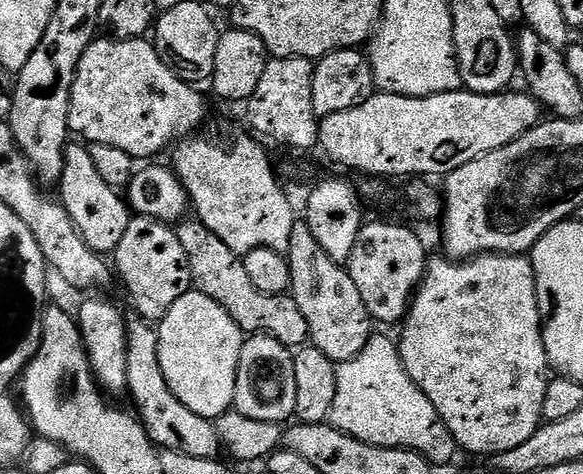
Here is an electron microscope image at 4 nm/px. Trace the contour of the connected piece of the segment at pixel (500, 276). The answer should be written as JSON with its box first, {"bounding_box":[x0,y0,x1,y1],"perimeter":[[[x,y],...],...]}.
{"bounding_box":[397,255,548,457],"perimeter":[[[475,255],[473,259],[455,261],[449,257],[442,259],[431,258],[426,268],[426,276],[422,278],[422,284],[414,292],[410,300],[410,312],[400,324],[402,336],[397,336],[398,352],[402,358],[404,369],[408,377],[436,405],[436,413],[444,421],[448,433],[453,437],[455,444],[474,455],[490,455],[496,457],[508,449],[516,449],[516,445],[524,445],[536,433],[536,429],[542,426],[544,420],[544,389],[548,382],[548,364],[546,362],[546,350],[542,340],[542,318],[538,308],[538,294],[536,293],[536,281],[534,280],[534,265],[526,255]]]}

